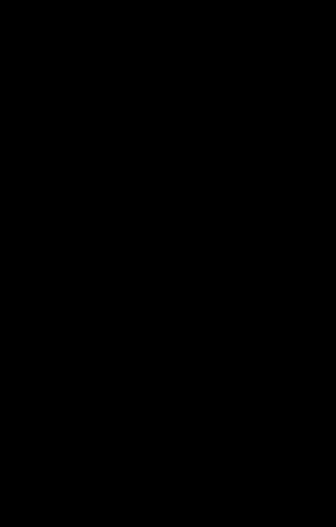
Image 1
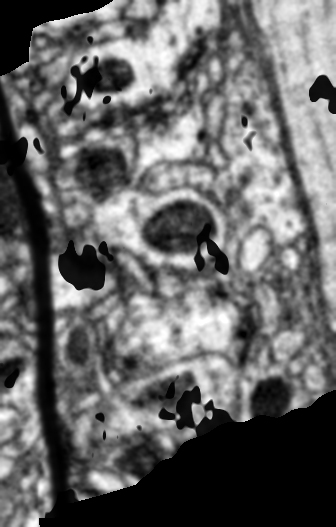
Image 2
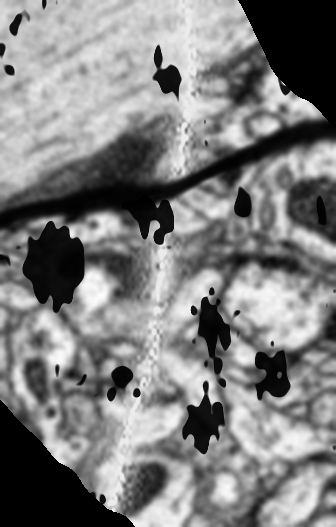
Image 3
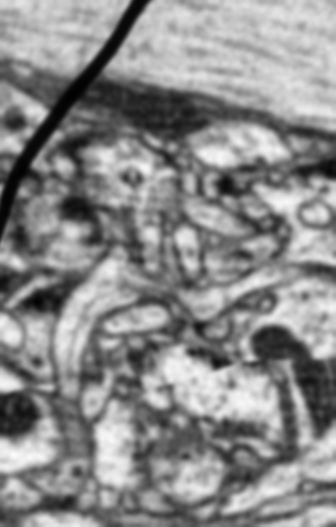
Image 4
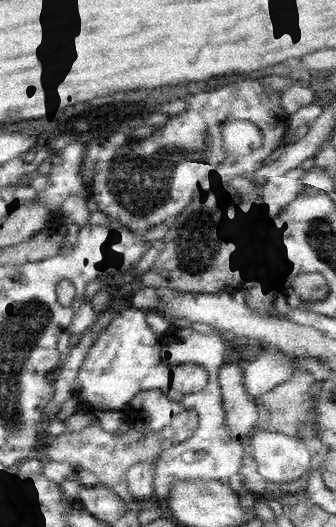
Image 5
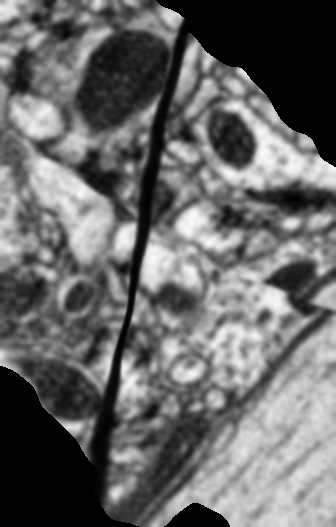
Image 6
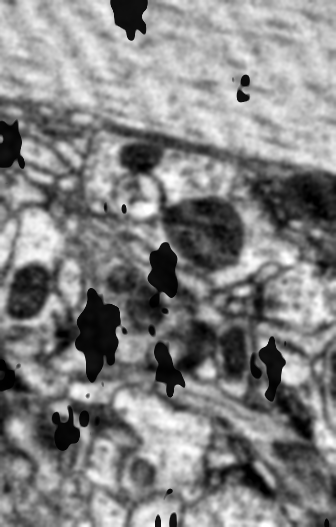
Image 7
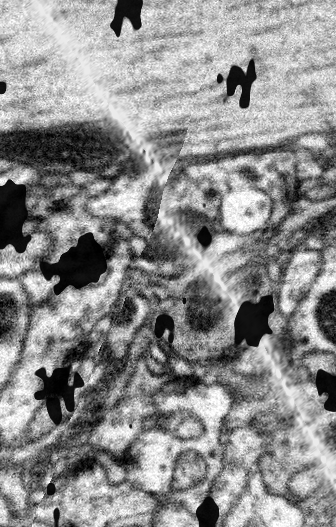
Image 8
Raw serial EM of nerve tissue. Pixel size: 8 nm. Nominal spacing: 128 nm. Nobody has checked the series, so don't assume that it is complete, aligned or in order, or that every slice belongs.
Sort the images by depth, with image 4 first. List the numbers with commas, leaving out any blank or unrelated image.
4, 3, 5, 8, 7, 6, 2

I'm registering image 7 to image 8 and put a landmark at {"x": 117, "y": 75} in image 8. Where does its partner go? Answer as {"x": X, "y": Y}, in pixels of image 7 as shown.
{"x": 284, "y": 99}

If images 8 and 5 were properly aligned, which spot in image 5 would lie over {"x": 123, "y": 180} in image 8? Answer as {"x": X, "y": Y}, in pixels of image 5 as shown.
{"x": 83, "y": 150}

